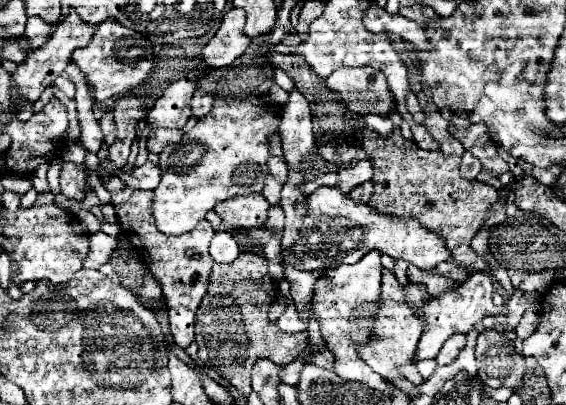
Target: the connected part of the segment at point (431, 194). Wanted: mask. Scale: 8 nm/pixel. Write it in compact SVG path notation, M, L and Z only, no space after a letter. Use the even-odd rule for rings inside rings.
M365 129L363 135L363 149L369 151L369 161L375 167L375 193L369 205L387 215L415 215L427 229L443 235L455 263L487 271L489 265L473 251L471 239L483 227L493 201L497 201L497 189L463 179L459 175L461 157L445 155L441 151L423 151L413 141L405 141L399 129L393 129L389 137L379 137L373 129Z

